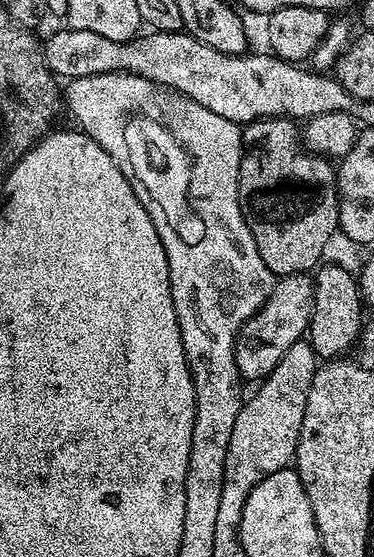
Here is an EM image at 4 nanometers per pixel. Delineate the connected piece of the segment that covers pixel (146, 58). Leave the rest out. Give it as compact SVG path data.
M68 26L62 29L43 44L45 65L54 77L65 76L64 79L70 81L108 72L134 72L162 89L172 90L178 97L199 102L199 106L211 110L211 114L219 114L227 118L227 122L242 126L276 116L304 122L319 114L349 113L354 103L353 95L337 81L336 75L312 70L291 60L281 60L272 54L223 54L184 30L150 31L149 36L141 34L123 42L112 41L89 30L75 30Z

